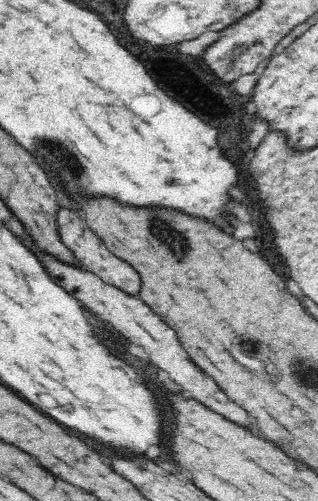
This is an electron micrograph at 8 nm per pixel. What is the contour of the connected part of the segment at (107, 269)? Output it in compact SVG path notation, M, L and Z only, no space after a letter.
M60 206L57 215L57 227L61 241L73 252L73 255L80 261L83 268L92 271L99 276L104 282L116 286L120 290L131 295L136 295L140 290L140 276L138 272L124 260L116 258L113 252L107 249L103 240L100 240L90 228L78 212Z

